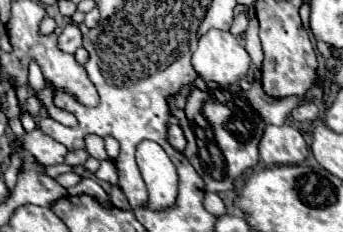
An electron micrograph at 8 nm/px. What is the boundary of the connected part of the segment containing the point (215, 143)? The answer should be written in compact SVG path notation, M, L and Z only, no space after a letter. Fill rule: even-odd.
M197 78L195 80L195 86L199 90L209 90L209 94L213 96L215 90L221 90L221 100L227 100L225 102L213 102L211 98L205 102L203 106L203 114L213 130L213 134L197 134L191 126L191 122L187 120L185 116L185 102L189 98L189 86L183 88L177 96L173 96L169 100L169 106L171 106L171 114L179 118L181 122L181 128L185 132L185 138L187 138L187 148L185 148L185 156L187 160L191 162L191 166L197 170L197 174L203 178L205 182L205 190L209 192L225 192L225 190L233 190L235 188L235 180L249 168L257 166L259 162L259 152L257 152L257 144L263 136L263 128L269 124L283 124L287 114L297 108L301 102L305 102L308 99L321 99L324 93L324 87L321 82L314 84L307 92L305 98L299 98L295 96L289 96L289 98L271 98L263 92L261 84L259 86L251 86L247 92L243 92L239 88L239 84L233 84L233 86L217 86L213 82L209 82L209 88L207 84ZM229 122L231 122L231 132L229 132Z

